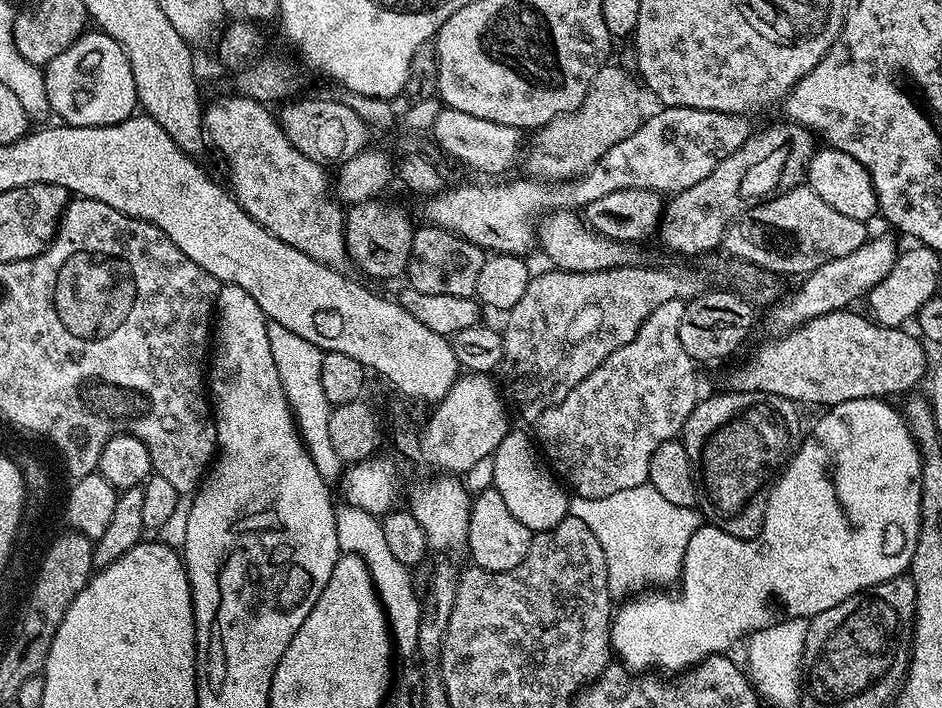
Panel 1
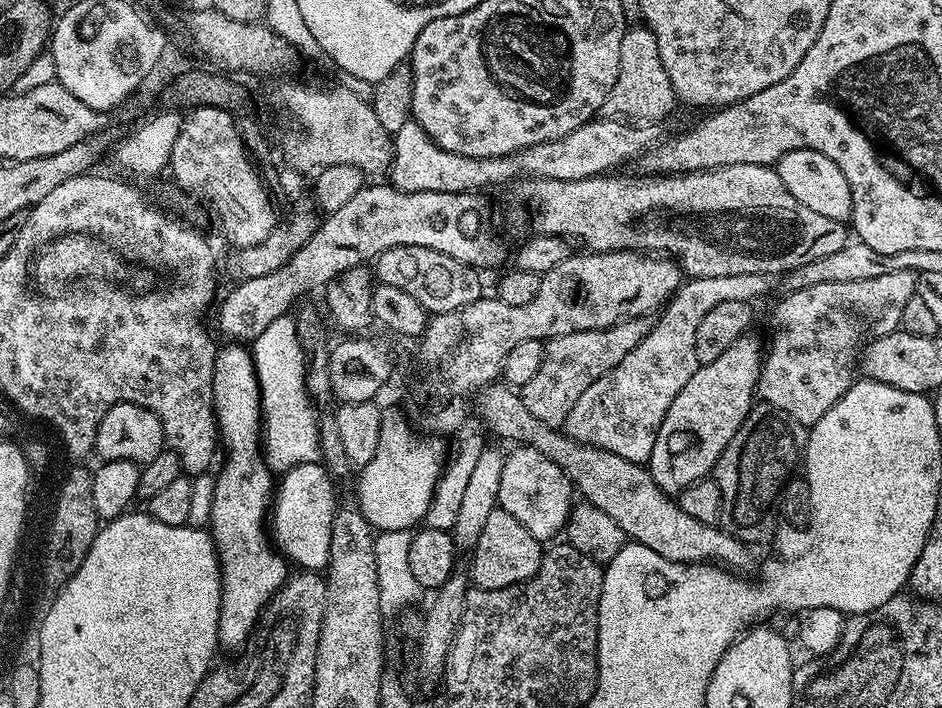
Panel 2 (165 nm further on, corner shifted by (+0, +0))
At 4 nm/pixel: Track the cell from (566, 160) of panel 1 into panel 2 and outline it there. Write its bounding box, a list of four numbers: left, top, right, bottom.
[603,26,678,122]

